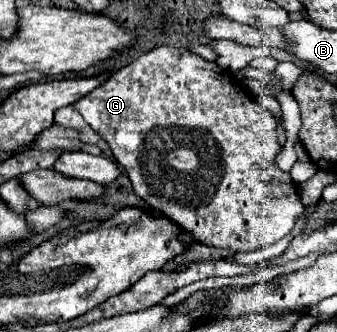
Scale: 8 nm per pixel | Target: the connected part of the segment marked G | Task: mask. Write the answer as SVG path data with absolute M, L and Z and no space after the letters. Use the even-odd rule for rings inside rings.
M159 46L145 52L115 72L105 84L79 98L73 108L107 140L115 160L127 170L135 194L153 210L183 224L183 228L203 244L237 252L257 250L287 236L305 212L291 176L275 166L275 156L281 150L275 136L275 116L253 100L241 84L235 84L227 70L189 54L185 48ZM133 126L139 136L137 146L115 140L117 132L131 130Z

